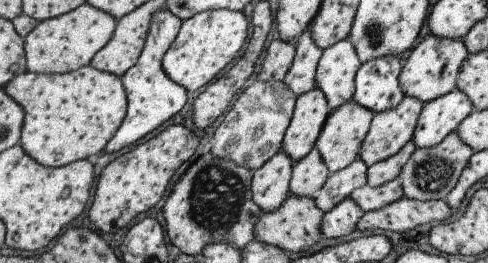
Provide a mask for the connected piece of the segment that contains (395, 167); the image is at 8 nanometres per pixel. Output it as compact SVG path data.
M410 140L395 155L369 166L367 184L371 187L380 187L384 183L398 178L402 168L416 149L414 141Z

